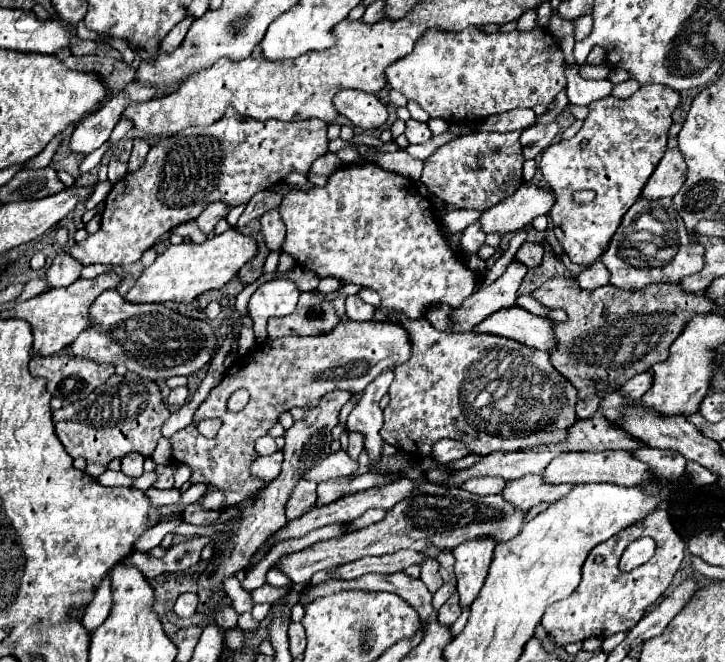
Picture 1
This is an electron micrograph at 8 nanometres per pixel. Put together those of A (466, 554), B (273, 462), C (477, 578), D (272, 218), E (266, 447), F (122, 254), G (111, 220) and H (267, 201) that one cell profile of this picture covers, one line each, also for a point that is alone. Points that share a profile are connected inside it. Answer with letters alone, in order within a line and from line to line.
A C
B
D
E
F G
H

